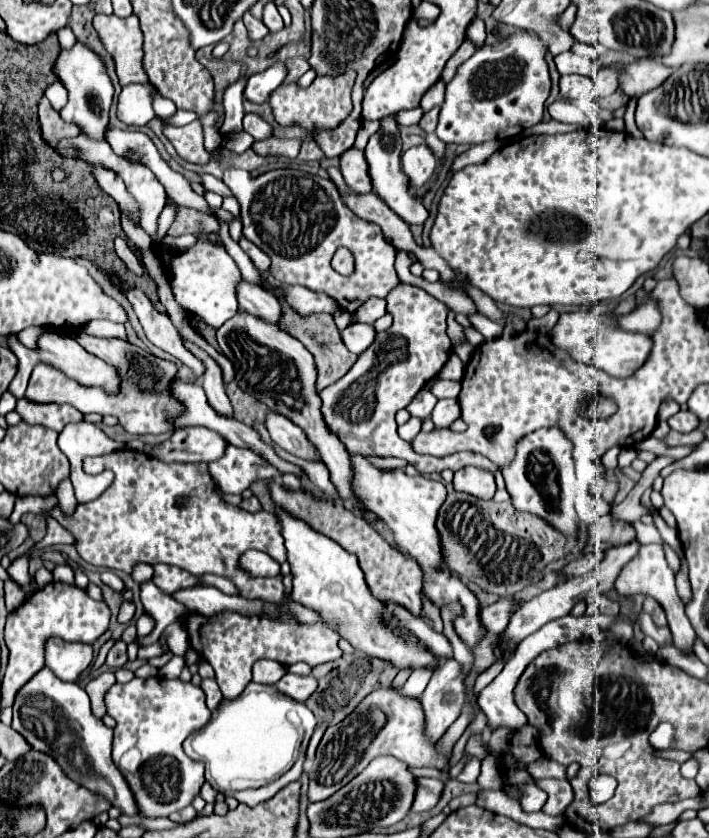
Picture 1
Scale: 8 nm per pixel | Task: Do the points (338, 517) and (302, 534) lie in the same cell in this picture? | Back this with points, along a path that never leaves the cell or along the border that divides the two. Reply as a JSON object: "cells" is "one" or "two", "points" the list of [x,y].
{"cells":"two","points":[[277,508],[286,511],[295,519],[308,523],[311,529],[322,533],[325,537],[329,537],[329,539],[333,539],[345,551],[353,554]]}

